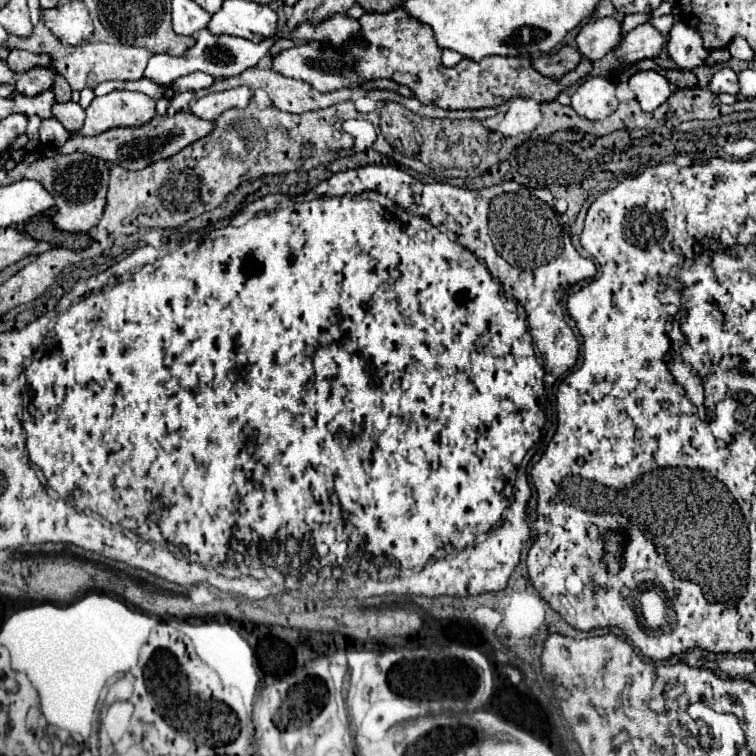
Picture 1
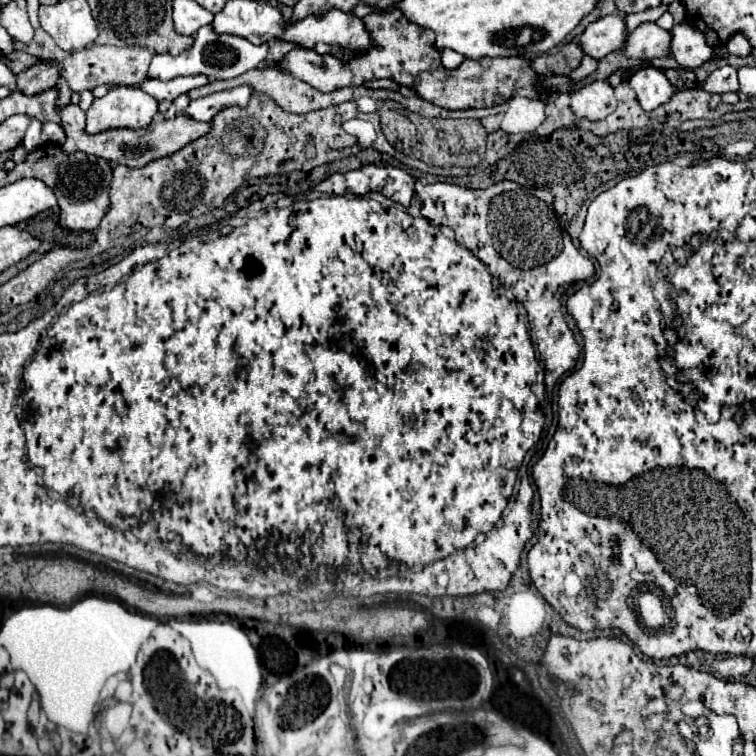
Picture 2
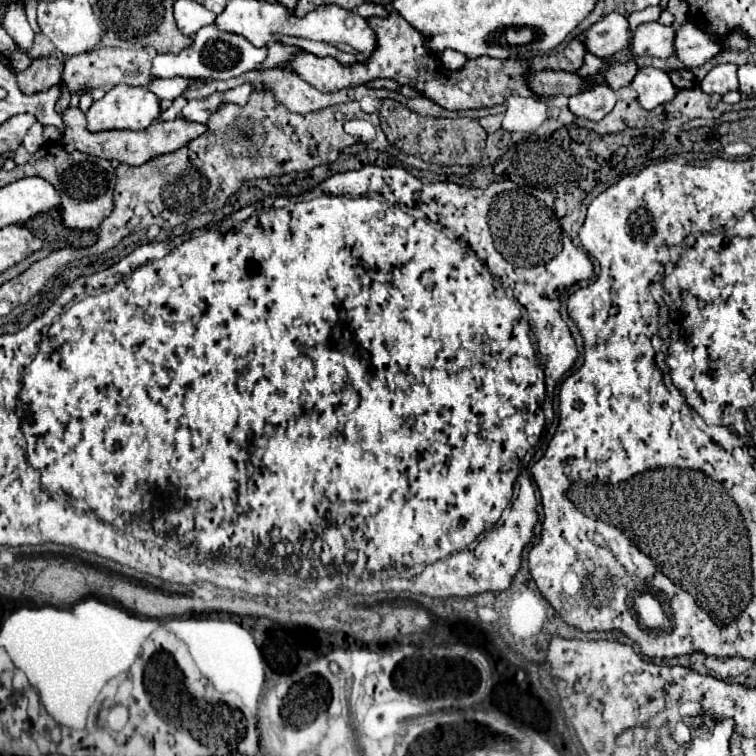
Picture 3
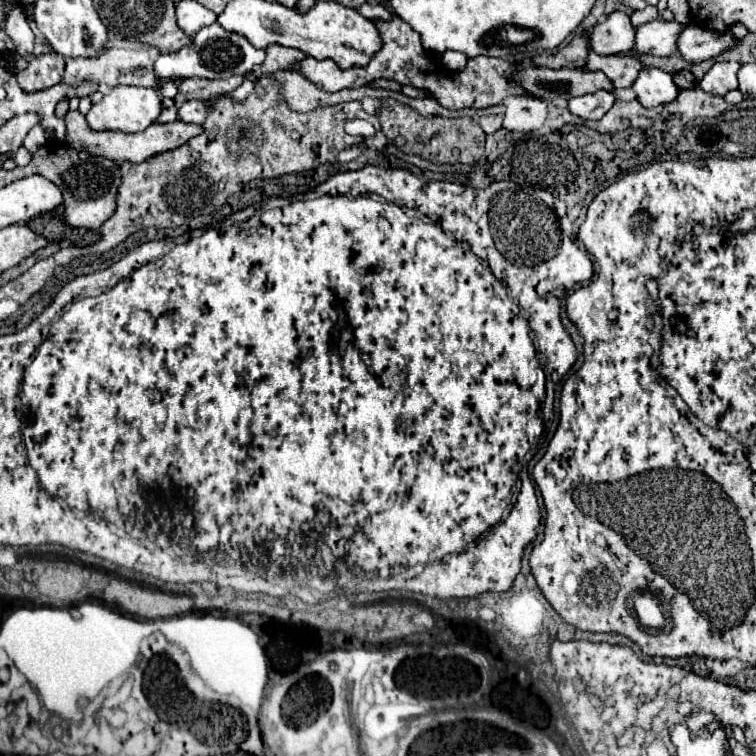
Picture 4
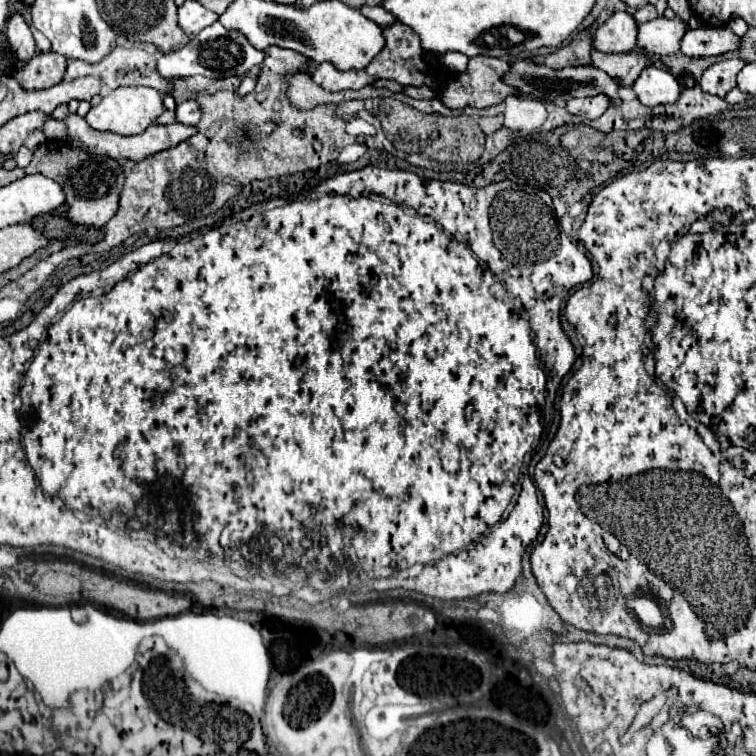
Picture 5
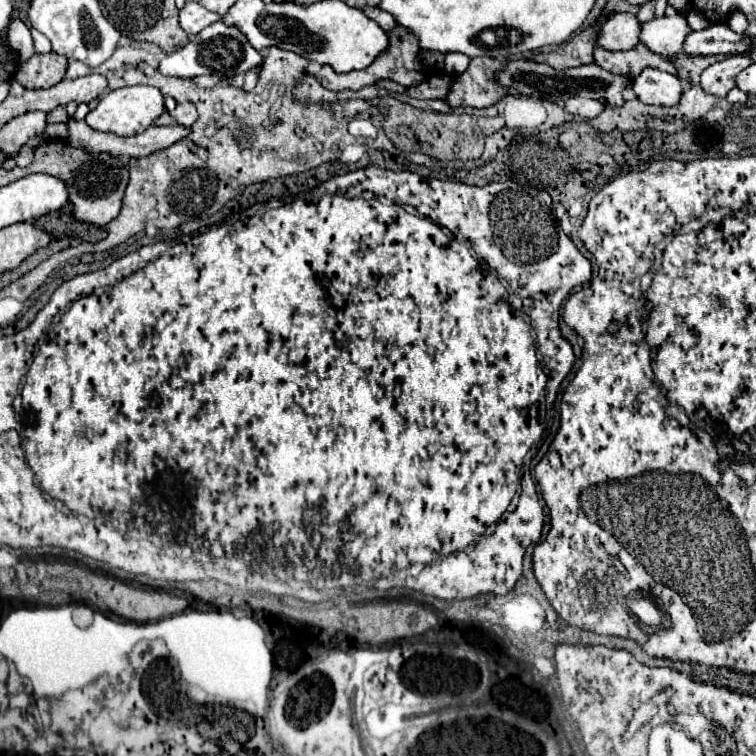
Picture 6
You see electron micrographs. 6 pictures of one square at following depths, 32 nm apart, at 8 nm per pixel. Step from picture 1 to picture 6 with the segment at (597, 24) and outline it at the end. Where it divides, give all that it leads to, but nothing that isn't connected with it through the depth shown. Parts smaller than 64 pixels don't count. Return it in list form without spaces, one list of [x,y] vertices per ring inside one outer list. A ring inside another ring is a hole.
[[[616,12],[598,28],[596,46],[610,52],[632,50],[638,44],[638,36],[640,22],[636,20],[636,16],[628,12]]]

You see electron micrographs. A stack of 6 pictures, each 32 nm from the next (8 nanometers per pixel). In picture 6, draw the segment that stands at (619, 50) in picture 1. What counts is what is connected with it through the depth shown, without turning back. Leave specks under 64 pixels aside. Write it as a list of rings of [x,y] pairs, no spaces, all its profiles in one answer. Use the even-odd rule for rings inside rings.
[[[682,14],[662,16],[642,24],[640,42],[646,44],[652,52],[660,56],[672,56],[682,52],[684,38],[692,32],[686,18]]]

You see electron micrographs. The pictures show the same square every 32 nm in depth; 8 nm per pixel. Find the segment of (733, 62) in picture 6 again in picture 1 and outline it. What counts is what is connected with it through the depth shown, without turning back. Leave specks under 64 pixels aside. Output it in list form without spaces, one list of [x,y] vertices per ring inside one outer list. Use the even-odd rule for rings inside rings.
[[[724,68],[724,70],[716,72],[714,78],[712,78],[712,82],[710,82],[710,86],[708,86],[708,90],[712,90],[714,94],[726,92],[726,94],[736,96],[738,90],[740,90],[738,88],[738,76],[736,76],[736,72],[730,70],[730,68]]]

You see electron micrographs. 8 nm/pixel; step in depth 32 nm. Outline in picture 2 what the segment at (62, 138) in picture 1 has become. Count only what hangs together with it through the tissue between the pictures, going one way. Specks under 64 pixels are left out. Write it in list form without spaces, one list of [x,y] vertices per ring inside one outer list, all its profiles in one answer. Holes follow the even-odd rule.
[[[56,122],[42,124],[42,142],[52,142],[52,144],[62,146],[64,140],[66,140],[66,132],[60,124],[56,124]]]

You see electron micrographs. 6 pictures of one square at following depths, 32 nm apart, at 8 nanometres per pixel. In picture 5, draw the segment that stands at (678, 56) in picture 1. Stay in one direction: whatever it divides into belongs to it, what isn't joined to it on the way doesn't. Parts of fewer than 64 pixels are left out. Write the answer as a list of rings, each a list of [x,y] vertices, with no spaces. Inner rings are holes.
[[[688,28],[680,40],[680,50],[688,58],[720,56],[740,48],[740,38],[728,28]]]

